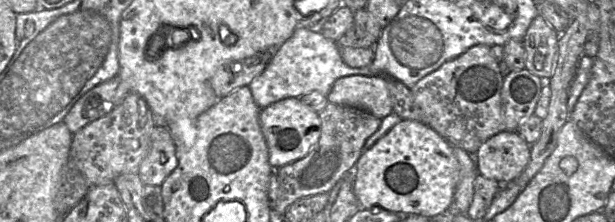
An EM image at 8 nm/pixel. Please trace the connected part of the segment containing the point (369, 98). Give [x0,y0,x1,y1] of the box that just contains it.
[327,76,393,120]

